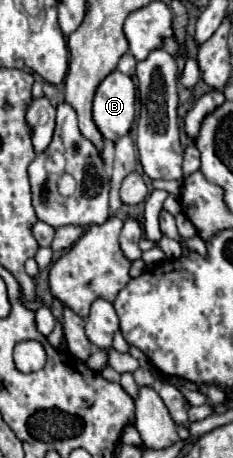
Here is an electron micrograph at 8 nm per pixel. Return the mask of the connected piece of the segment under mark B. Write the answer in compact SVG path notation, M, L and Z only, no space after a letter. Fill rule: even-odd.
M116 69L104 77L94 95L92 117L104 139L118 141L128 135L136 117L136 87L130 75Z

